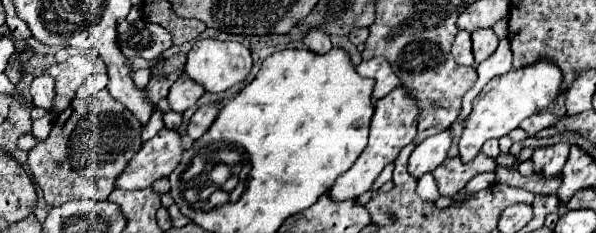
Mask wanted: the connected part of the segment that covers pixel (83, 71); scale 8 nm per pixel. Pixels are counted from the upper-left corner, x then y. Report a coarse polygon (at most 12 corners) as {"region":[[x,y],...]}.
{"region":[[79,54],[53,64],[53,114],[61,114],[83,80],[107,72],[99,54]]}

